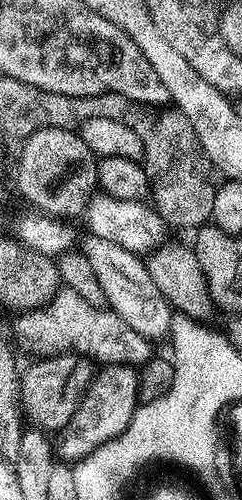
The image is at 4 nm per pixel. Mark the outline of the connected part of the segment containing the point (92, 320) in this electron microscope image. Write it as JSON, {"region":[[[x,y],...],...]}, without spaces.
{"region":[[[67,289],[57,291],[43,309],[21,314],[17,319],[20,320],[16,327],[22,338],[29,339],[32,343],[41,343],[52,353],[75,353],[100,365],[113,363],[137,369],[154,355],[153,340],[130,329],[130,325],[126,325],[126,321],[122,321],[118,313],[107,306],[90,305],[90,301]]]}

